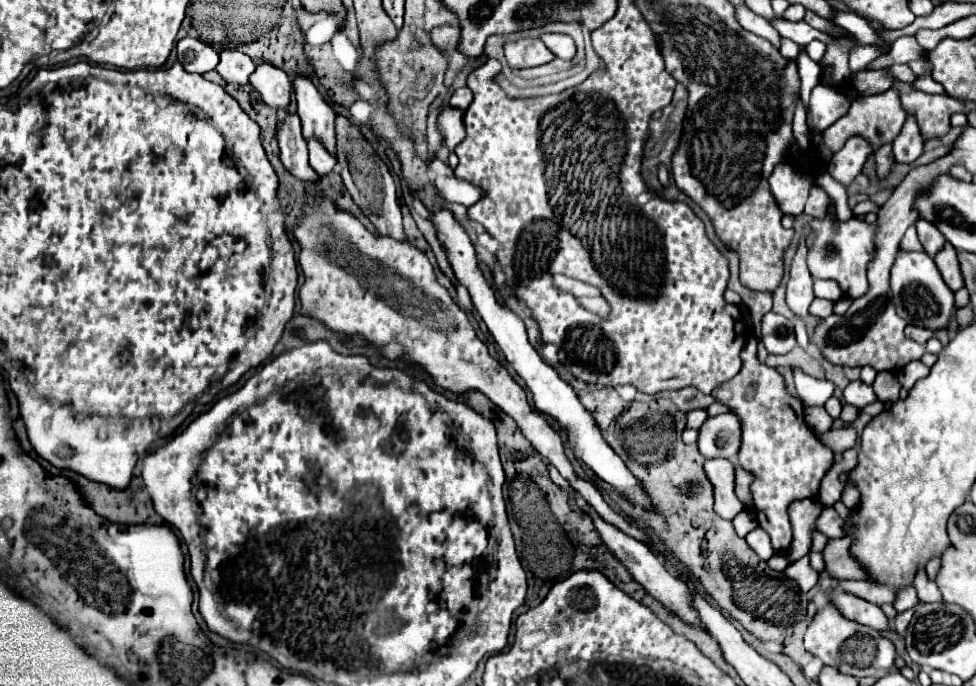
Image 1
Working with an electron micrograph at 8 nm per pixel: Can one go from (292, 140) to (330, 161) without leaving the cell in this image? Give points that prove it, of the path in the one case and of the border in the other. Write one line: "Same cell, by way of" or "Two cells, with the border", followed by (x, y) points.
Two cells, with the border (307, 140), (309, 163), (311, 164), (311, 167), (320, 176)

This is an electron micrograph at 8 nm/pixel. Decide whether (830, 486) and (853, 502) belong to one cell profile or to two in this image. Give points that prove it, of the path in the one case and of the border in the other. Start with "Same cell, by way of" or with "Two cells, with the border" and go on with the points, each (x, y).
Two cells, with the border (841, 501), (843, 489), (845, 487), (845, 483), (841, 481), (841, 475), (846, 475), (847, 483), (852, 484)

